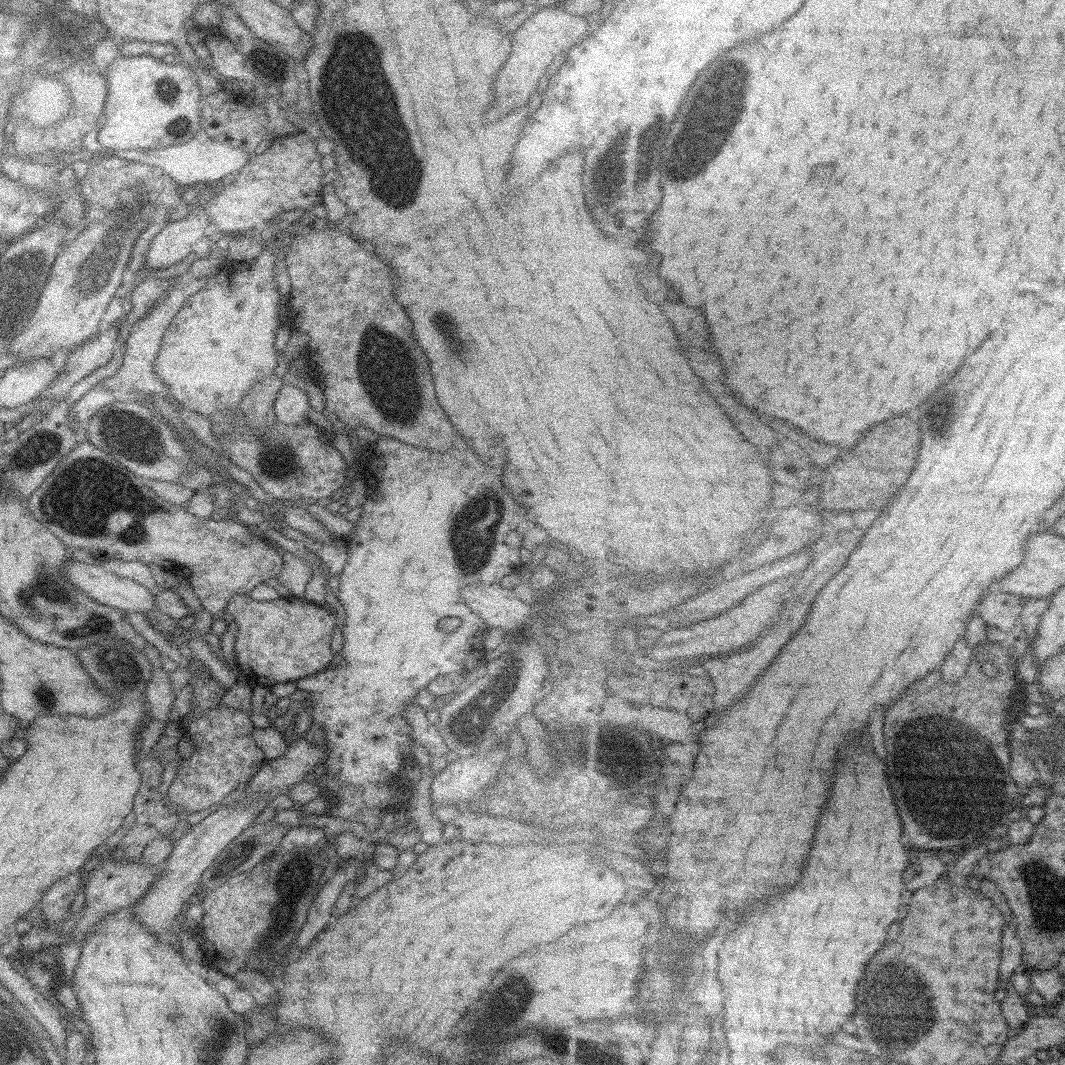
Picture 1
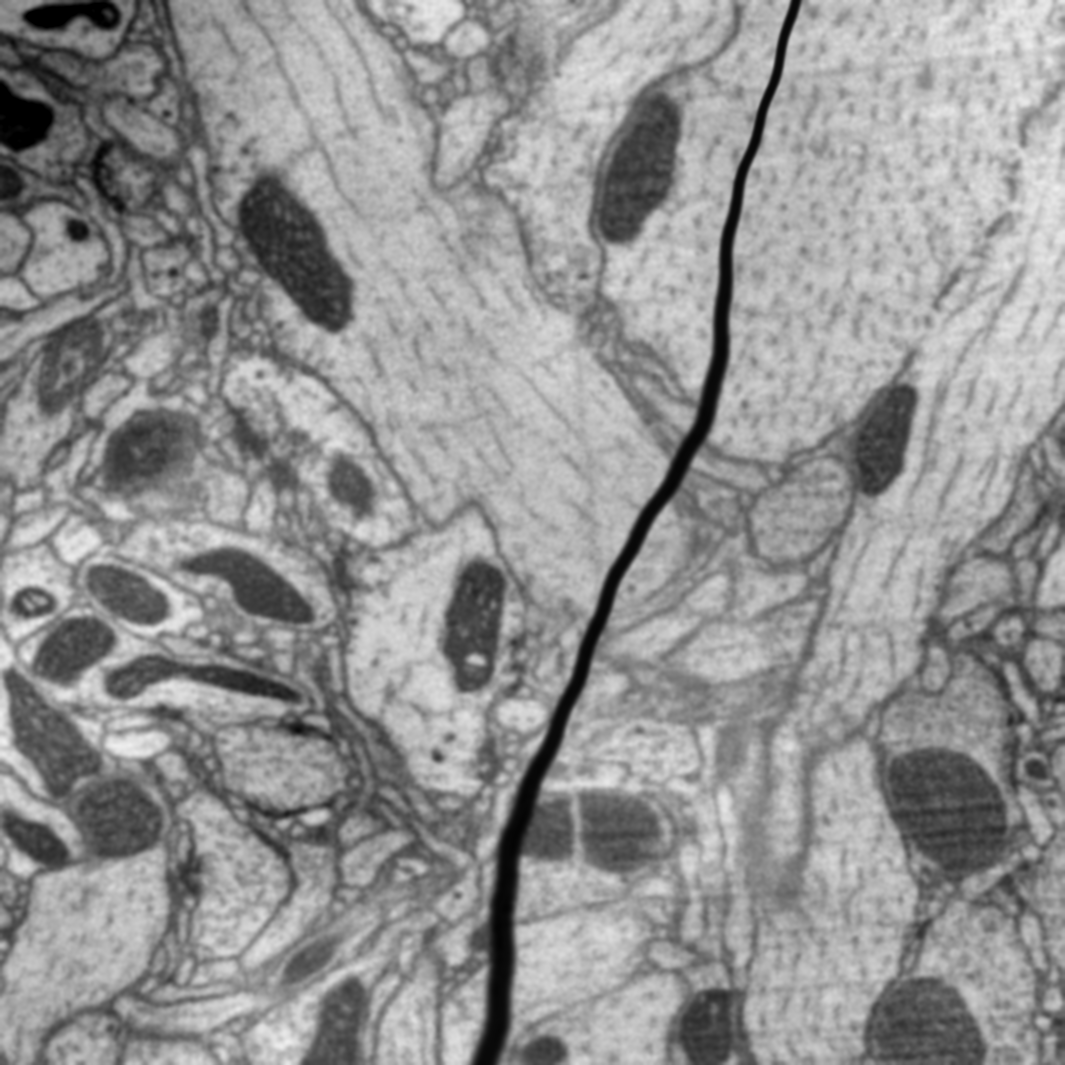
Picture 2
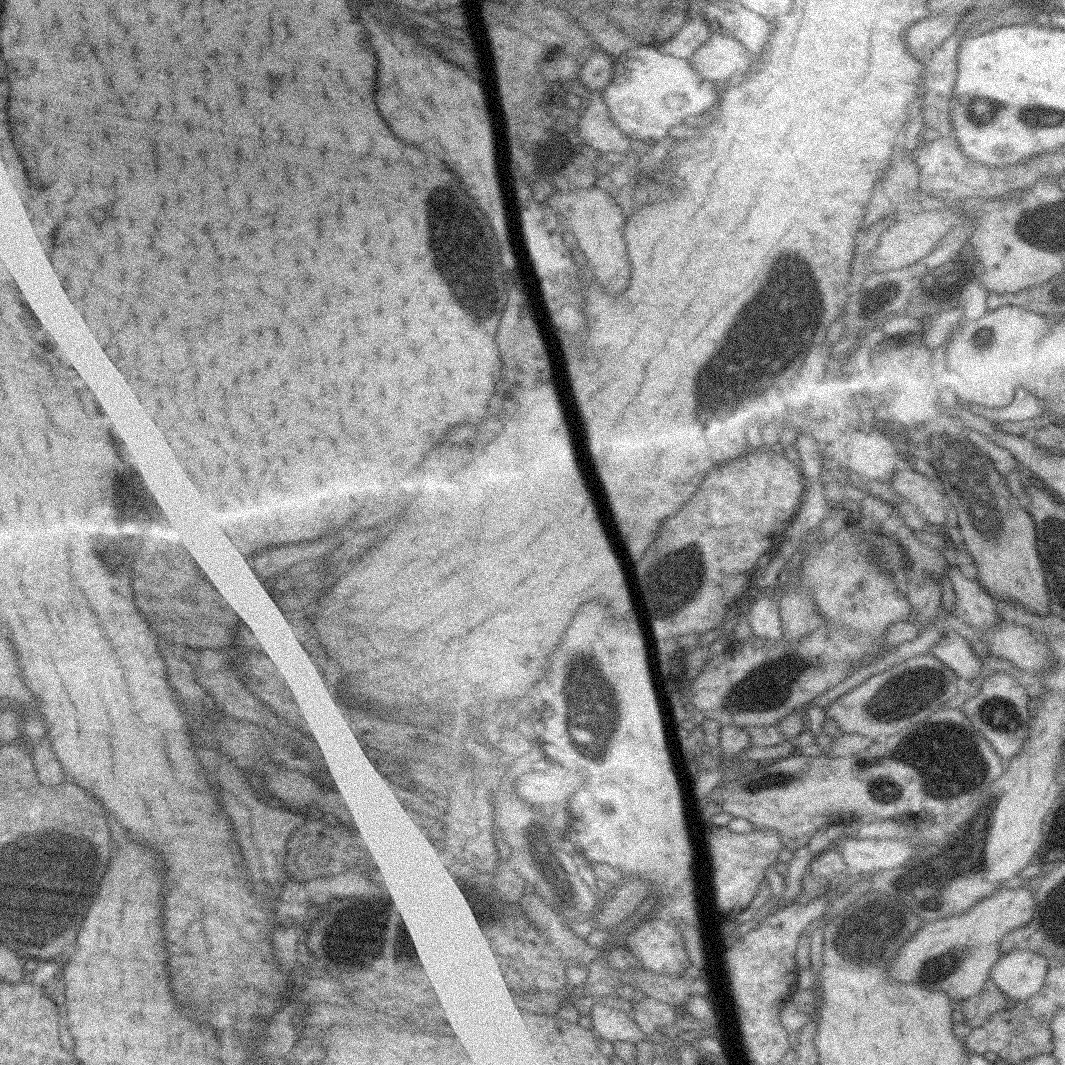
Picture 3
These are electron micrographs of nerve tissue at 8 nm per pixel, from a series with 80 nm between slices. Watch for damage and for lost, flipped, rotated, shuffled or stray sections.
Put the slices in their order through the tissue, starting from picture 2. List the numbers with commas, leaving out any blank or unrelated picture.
2, 3, 1

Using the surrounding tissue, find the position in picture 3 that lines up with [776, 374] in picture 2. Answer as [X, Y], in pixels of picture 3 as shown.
[274, 445]

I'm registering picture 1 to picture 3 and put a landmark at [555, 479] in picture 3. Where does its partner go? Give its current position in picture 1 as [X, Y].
[558, 310]

